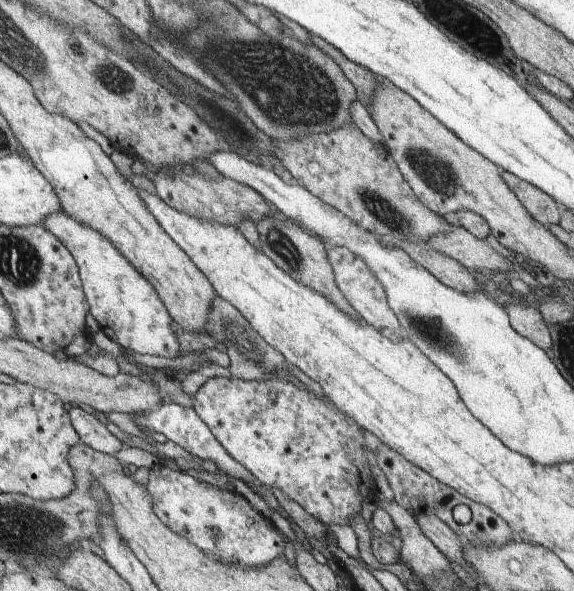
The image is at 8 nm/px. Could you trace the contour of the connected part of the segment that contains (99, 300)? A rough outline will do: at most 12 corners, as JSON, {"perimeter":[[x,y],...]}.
{"perimeter":[[41,224],[73,253],[89,312],[138,354],[175,358],[155,288],[99,232]]}

